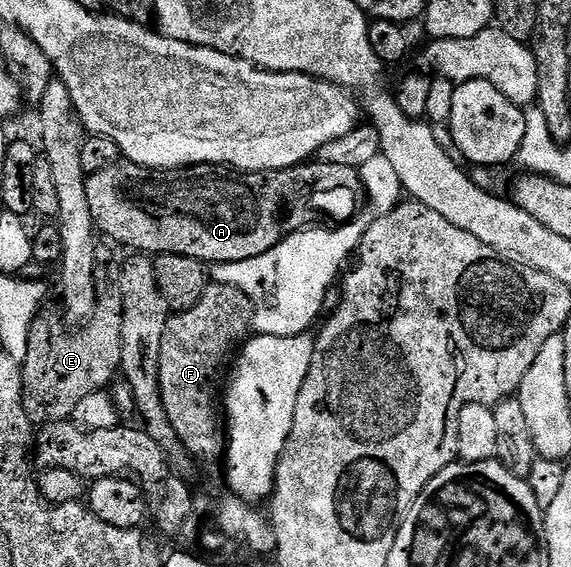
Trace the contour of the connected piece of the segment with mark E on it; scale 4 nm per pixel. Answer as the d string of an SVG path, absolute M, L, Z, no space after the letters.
M115 291L99 293L96 302L96 313L92 315L91 320L87 324L83 325L79 330L71 336L69 325L62 319L61 313L48 312L49 310L41 311L40 315L37 316L36 320L30 326L30 338L28 339L28 349L26 350L26 358L22 362L22 371L24 374L24 409L28 412L33 422L39 422L41 425L48 424L51 420L66 420L69 419L74 410L74 406L78 406L78 402L82 402L82 398L87 398L90 394L95 392L105 391L109 386L108 383L112 379L117 379L118 373L120 372L120 359L122 358L122 306L120 305L119 295Z

